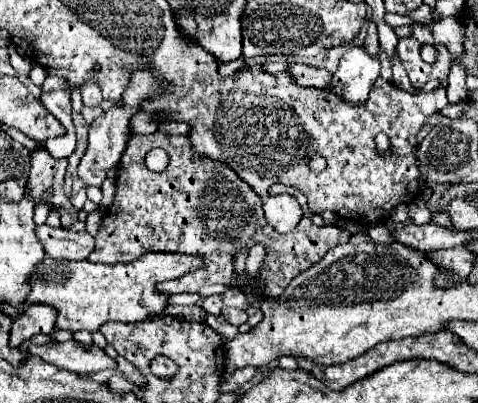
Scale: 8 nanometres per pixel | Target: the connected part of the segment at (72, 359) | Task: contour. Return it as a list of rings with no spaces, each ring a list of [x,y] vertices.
[[[70,340],[64,344],[56,342],[50,346],[48,344],[44,344],[44,346],[30,344],[28,354],[42,358],[44,362],[54,364],[56,368],[64,368],[64,370],[78,372],[78,374],[116,368],[116,362],[110,356],[106,356],[104,350],[100,350],[96,346],[82,346],[76,340]]]

